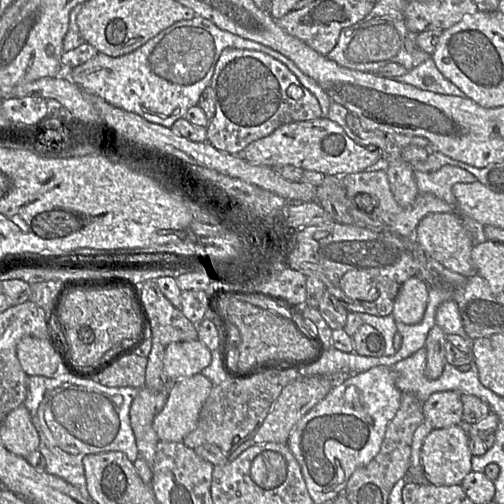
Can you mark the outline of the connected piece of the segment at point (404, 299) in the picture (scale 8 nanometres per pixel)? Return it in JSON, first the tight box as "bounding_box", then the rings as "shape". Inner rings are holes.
{"bounding_box":[392,275,428,325],"shape":[[[418,275],[408,278],[394,301],[392,315],[395,321],[408,325],[419,323],[425,314],[428,298],[428,284]]]}

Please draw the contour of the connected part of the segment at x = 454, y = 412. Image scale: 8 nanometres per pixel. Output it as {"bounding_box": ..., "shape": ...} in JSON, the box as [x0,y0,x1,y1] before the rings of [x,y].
{"bounding_box":[422,391,463,429],"shape":[[[456,391],[435,392],[423,403],[422,410],[424,421],[428,421],[432,425],[433,429],[459,425],[461,424],[463,414],[461,394]]]}

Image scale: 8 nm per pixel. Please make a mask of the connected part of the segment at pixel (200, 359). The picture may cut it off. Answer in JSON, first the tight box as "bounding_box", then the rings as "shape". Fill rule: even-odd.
{"bounding_box":[163,339,211,381],"shape":[[[197,339],[173,342],[165,346],[163,370],[171,381],[178,381],[201,373],[211,360],[211,351]]]}

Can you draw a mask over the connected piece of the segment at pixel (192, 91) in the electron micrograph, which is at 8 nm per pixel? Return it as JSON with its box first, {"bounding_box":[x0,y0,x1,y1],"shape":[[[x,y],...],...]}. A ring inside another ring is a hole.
{"bounding_box":[64,16,331,128],"shape":[[[200,16],[174,23],[128,54],[111,57],[97,53],[87,62],[66,70],[64,75],[81,89],[99,96],[112,106],[170,128],[178,119],[184,118],[189,108],[197,106],[201,94],[210,86],[222,51],[227,48],[259,51],[284,64],[317,98],[322,111],[321,118],[328,116],[331,105],[329,96],[289,58],[258,42],[221,30]]]}

